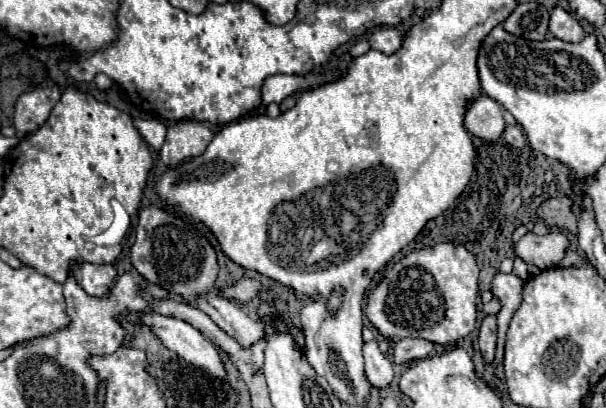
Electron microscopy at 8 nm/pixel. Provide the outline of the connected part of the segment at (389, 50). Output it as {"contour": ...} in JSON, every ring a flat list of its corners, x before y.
{"contour":[[378,28,372,36,370,36,370,46,378,52,384,54,394,54,402,42,404,42,404,34,398,28]]}

